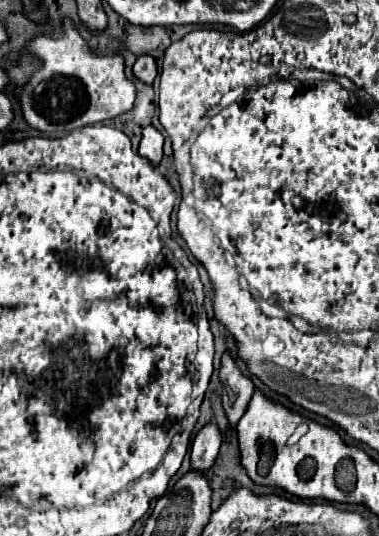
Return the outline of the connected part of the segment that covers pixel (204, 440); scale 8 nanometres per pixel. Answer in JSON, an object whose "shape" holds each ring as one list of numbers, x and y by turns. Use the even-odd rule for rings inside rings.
{"shape":[[207,424,191,442,191,470,193,472,207,472,219,454,221,434,217,426]]}

